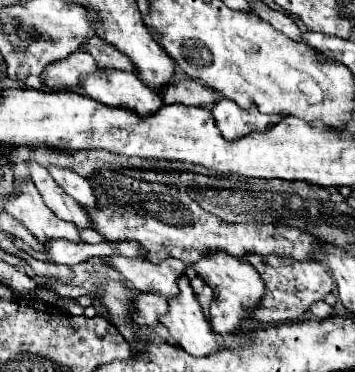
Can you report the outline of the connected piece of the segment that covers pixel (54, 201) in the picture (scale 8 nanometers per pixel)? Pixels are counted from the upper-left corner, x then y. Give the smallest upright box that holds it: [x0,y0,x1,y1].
[27,160,91,228]

